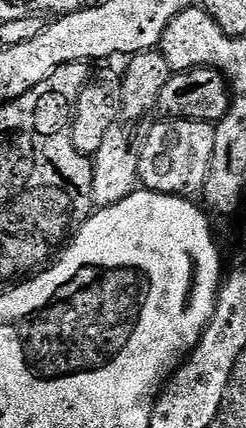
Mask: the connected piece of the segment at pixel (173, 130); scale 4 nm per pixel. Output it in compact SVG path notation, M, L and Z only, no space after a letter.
M163 119L162 124L154 124L146 141L141 141L138 152L138 178L143 189L152 192L163 192L166 196L193 197L201 193L206 185L208 170L212 162L212 146L214 145L214 124L205 124L202 120L168 120Z

